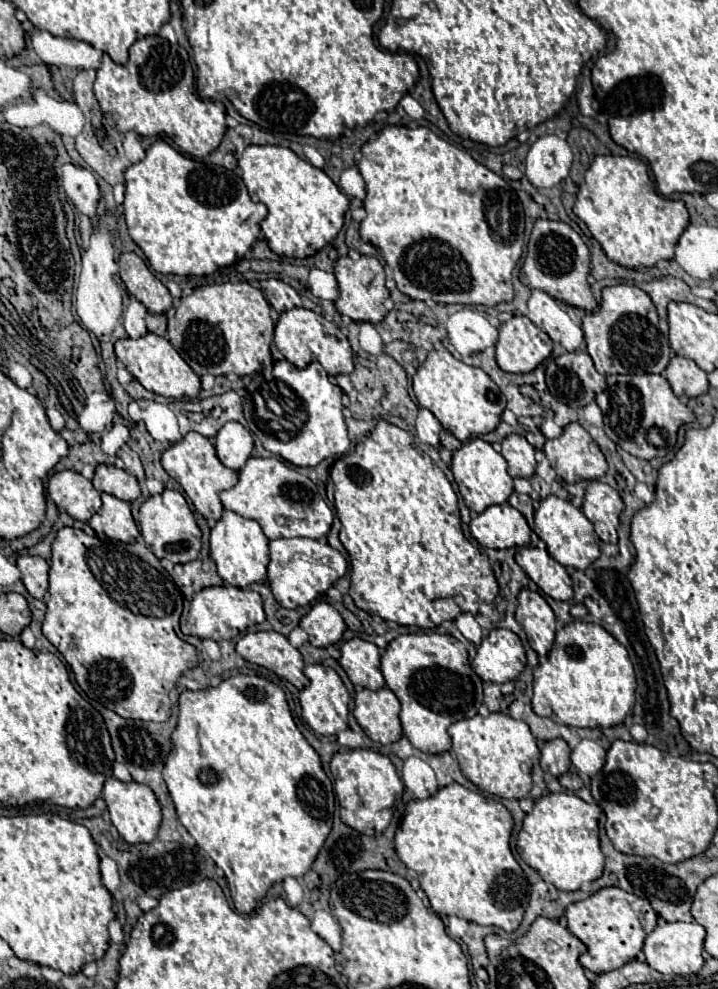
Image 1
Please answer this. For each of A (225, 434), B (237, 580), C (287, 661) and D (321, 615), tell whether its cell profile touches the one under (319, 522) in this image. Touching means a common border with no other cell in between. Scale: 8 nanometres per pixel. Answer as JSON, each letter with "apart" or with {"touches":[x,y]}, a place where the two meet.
{"A":{"touches":[246,462]},"B":{"touches":[250,519]},"C":"apart","D":"apart"}

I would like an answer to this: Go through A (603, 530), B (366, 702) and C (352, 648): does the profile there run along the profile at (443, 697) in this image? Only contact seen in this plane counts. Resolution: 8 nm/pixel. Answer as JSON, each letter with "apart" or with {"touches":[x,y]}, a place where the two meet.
{"A":"apart","B":{"touches":[400,708]},"C":{"touches":[380,668]}}

